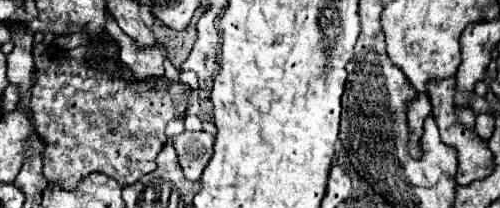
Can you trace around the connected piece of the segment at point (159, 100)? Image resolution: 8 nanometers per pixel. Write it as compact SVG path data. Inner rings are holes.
M39 43L33 49L35 67L37 67L37 85L33 87L33 95L29 101L29 109L33 113L35 131L47 141L47 149L43 153L43 175L53 185L61 185L63 189L75 189L81 179L87 175L101 171L121 185L135 183L141 175L151 173L157 163L157 155L167 143L165 127L173 119L185 119L189 101L193 95L193 89L181 81L169 81L165 77L149 77L149 79L133 79L131 71L125 65L117 65L117 47L115 43L95 45L99 47L103 55L99 59L95 57L95 49L91 47L77 47L71 51L57 49L53 45Z

